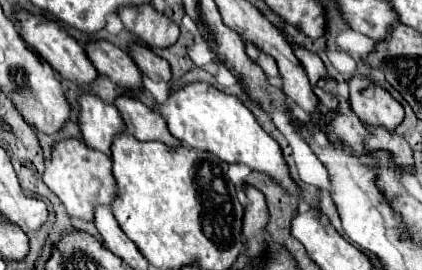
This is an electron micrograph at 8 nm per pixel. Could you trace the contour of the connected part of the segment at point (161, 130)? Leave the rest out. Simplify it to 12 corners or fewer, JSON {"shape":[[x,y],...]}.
{"shape":[[131,96],[115,106],[137,140],[179,148],[161,114]]}

